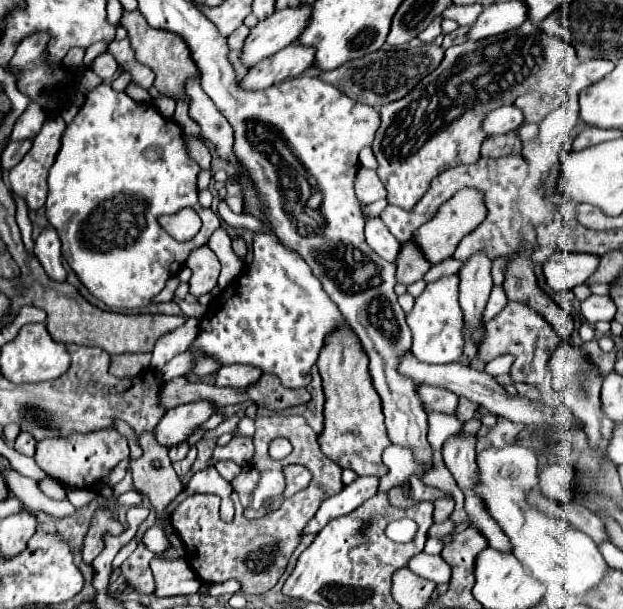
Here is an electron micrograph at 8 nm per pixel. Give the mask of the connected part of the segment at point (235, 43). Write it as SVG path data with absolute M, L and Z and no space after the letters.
M242 24L236 32L232 32L228 38L226 38L226 42L228 42L228 48L230 48L230 52L232 52L232 60L236 58L236 54L240 52L240 48L242 48L242 42L244 42L244 36L248 34L248 28Z

